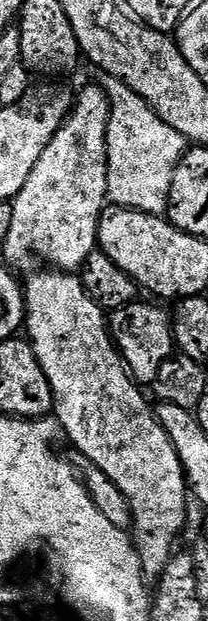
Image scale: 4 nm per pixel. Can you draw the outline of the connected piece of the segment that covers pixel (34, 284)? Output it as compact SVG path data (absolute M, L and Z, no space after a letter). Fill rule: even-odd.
M38 271L30 274L25 281L25 292L27 295L27 320L25 322L25 333L29 338L33 351L37 355L37 363L41 363L41 371L45 371L47 381L51 385L51 395L53 398L53 409L57 416L58 424L67 432L67 437L91 460L90 464L94 468L103 472L108 479L121 491L121 495L127 497L131 504L131 516L133 518L133 542L139 551L140 559L143 561L143 570L146 574L162 574L163 569L171 562L173 554L176 552L175 540L179 537L179 532L183 529L183 524L187 521L187 497L189 493L189 482L184 477L183 465L178 457L178 451L170 435L163 429L162 423L156 417L156 410L147 402L148 394L144 392L138 381L131 376L131 370L127 368L127 362L123 360L122 353L119 352L119 346L116 345L114 337L109 328L109 317L101 306L91 298L87 288L83 285L82 276L75 273L66 273L60 271Z

